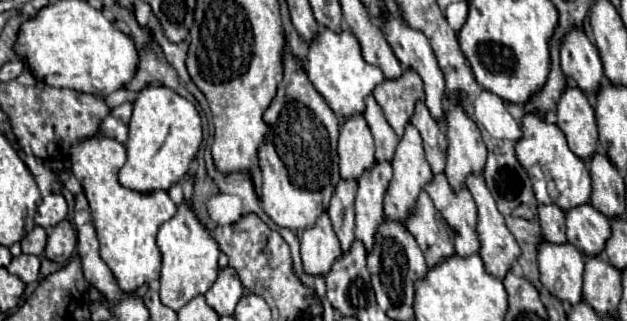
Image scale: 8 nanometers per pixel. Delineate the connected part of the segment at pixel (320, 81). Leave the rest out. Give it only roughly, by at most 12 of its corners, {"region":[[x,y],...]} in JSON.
{"region":[[322,28],[304,70],[338,116],[364,112],[384,74],[350,30]]}

